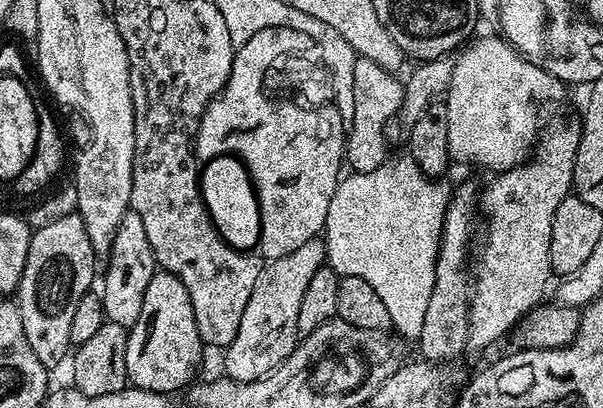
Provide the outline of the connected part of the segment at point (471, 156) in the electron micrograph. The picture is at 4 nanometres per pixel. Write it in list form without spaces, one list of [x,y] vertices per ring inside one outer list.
[[[491,36],[473,40],[461,50],[458,55],[461,56],[457,56],[453,64],[451,83],[446,95],[449,124],[447,149],[449,158],[455,162],[458,160],[462,163],[474,163],[497,173],[513,169],[531,156],[540,134],[538,128],[536,129],[540,105],[544,104],[546,99],[562,100],[568,89],[563,81],[532,64],[502,37]]]

